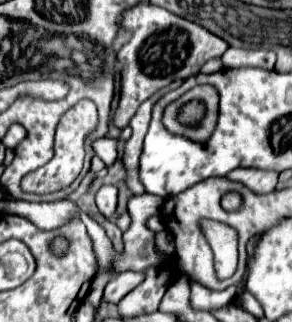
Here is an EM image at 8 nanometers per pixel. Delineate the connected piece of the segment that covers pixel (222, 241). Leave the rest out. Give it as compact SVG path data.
M203 219L200 226L214 255L214 267L218 279L230 278L238 266L238 234L232 226Z

